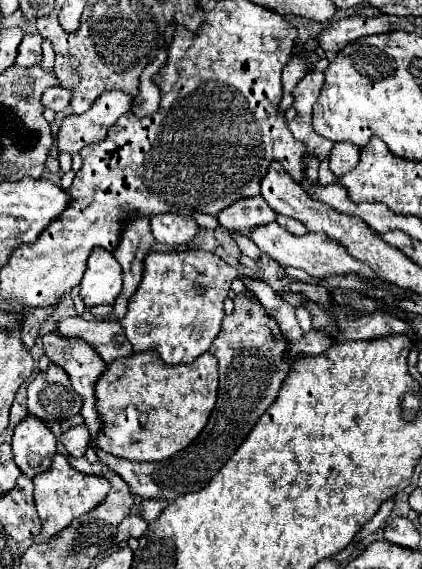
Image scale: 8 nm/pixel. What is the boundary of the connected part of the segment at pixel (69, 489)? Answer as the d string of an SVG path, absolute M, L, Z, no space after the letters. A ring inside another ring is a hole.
M54 454L52 466L34 478L34 502L36 502L38 516L42 520L42 532L34 536L34 542L48 542L54 534L64 530L74 518L96 508L106 498L108 490L110 490L110 484L106 478L82 474L68 464L66 456Z

